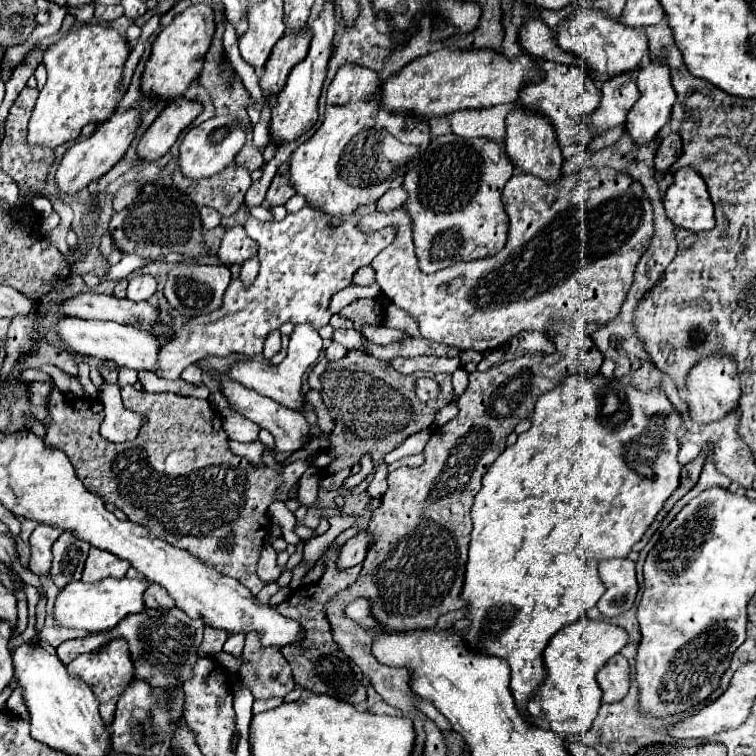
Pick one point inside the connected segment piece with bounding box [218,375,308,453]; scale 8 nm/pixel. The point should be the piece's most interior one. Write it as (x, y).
(288, 427)

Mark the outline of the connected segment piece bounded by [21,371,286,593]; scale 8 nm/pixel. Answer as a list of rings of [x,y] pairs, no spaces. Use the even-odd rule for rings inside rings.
[[[23,371],[22,378],[26,381],[52,383],[50,395],[46,399],[46,445],[56,447],[68,455],[72,461],[78,479],[82,485],[98,495],[104,503],[114,503],[118,509],[126,513],[126,517],[134,523],[146,525],[152,535],[168,541],[174,547],[182,547],[192,555],[200,557],[206,565],[216,571],[238,579],[252,593],[260,593],[266,585],[258,573],[256,565],[260,559],[260,551],[264,547],[266,533],[270,529],[270,521],[266,517],[268,505],[276,499],[276,479],[286,477],[286,473],[264,471],[254,467],[246,457],[234,455],[228,447],[228,433],[222,429],[222,421],[218,411],[212,411],[206,399],[184,397],[176,393],[148,393],[136,391],[132,385],[122,389],[122,401],[130,411],[146,413],[148,423],[140,429],[134,441],[114,445],[104,441],[98,433],[100,427],[100,405],[96,399],[76,399],[66,401],[62,391],[54,385],[52,378],[40,371]]]

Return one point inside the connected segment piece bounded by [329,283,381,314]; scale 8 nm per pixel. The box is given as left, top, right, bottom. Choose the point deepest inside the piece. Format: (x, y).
(342, 298)

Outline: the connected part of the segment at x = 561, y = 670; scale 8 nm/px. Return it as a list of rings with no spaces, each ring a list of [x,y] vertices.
[[[580,617],[572,625],[560,629],[544,651],[544,665],[548,669],[546,683],[532,695],[526,711],[534,719],[550,723],[558,735],[582,735],[590,729],[598,707],[602,705],[602,691],[596,683],[596,673],[602,665],[628,643],[624,627],[610,621],[592,621]]]

